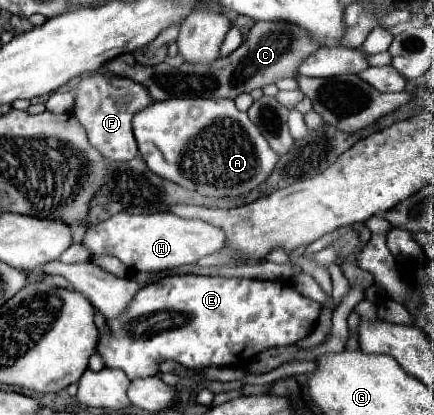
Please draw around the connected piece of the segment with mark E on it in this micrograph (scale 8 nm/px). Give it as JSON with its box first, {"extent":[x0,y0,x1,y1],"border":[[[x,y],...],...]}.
{"extent":[96,275,320,379],"border":[[[172,275],[158,283],[142,287],[128,303],[126,311],[114,319],[106,319],[108,333],[100,333],[96,353],[110,369],[122,369],[128,379],[154,377],[160,363],[174,359],[188,369],[206,367],[238,367],[252,355],[270,347],[294,345],[312,333],[320,315],[320,303],[300,295],[284,281],[260,281],[246,277],[204,277],[204,275]]]}

